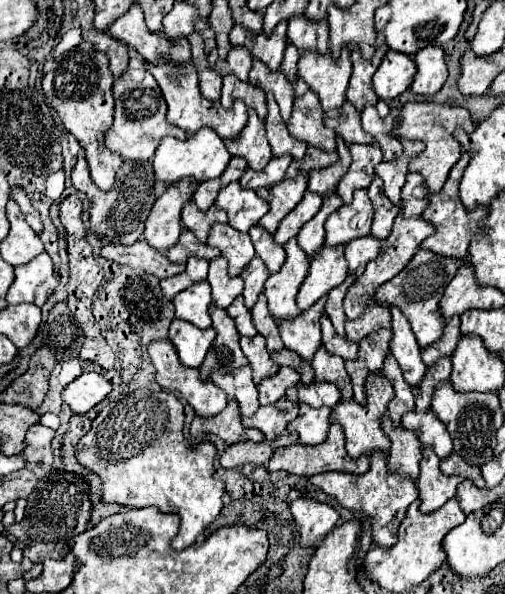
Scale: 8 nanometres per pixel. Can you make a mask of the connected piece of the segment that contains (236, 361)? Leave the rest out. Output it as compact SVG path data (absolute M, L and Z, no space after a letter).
M216 305L210 307L210 317L212 327L216 329L216 339L200 367L202 381L208 381L212 371L238 371L248 365L248 359L238 345L240 333L236 331L234 321L226 315L224 309L218 309Z

